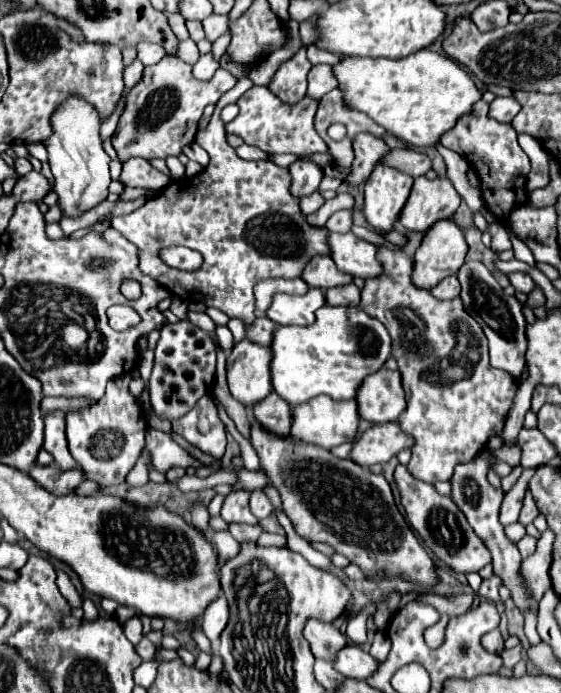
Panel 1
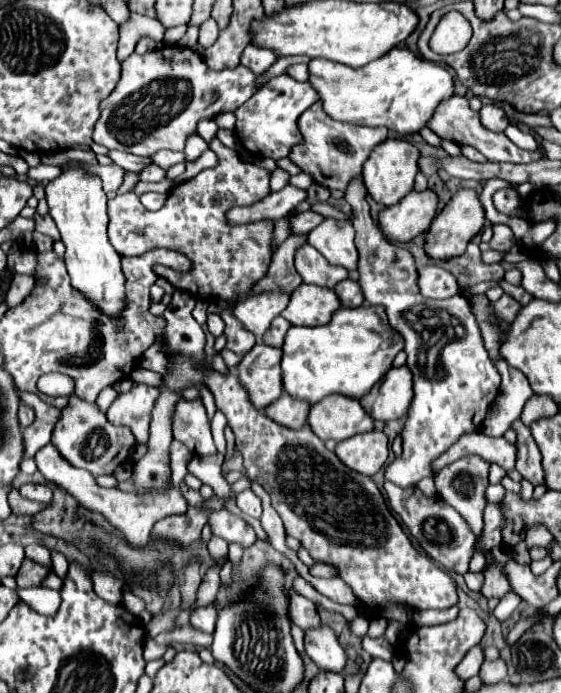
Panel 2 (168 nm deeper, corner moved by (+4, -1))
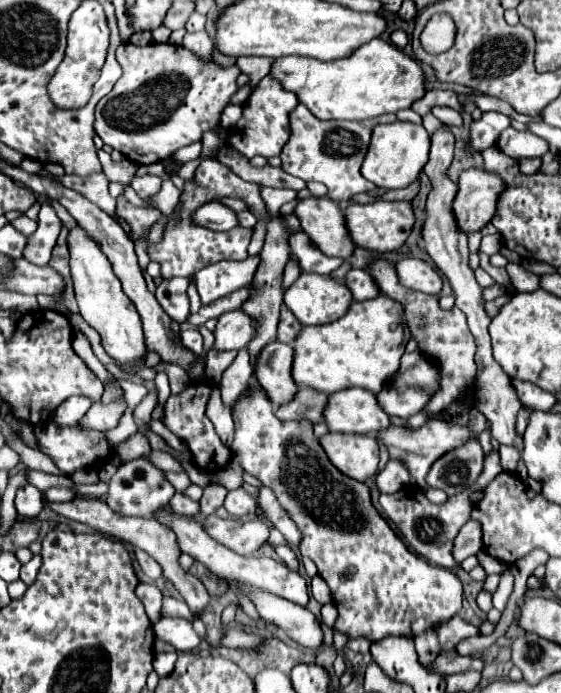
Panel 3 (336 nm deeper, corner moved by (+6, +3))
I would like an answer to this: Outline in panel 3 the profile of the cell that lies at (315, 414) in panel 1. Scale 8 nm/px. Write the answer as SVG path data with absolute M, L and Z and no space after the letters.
M347 388L329 396L325 422L331 432L375 434L391 424L391 416L381 410L371 390Z

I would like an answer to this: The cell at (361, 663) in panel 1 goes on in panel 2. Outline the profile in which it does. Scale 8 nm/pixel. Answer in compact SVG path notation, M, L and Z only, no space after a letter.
M323 626L323 630L311 630L311 634L305 634L305 650L319 670L343 672L349 662L345 648L327 626Z

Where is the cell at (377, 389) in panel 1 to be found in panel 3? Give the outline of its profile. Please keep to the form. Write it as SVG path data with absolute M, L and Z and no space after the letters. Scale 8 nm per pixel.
M417 350L411 354L403 354L401 358L401 370L391 378L391 382L385 384L385 390L381 390L381 394L377 394L377 400L381 402L381 408L389 414L389 416L397 416L397 418L411 418L413 414L421 412L427 402L433 398L433 394L439 390L439 372L437 366L423 354L419 354Z

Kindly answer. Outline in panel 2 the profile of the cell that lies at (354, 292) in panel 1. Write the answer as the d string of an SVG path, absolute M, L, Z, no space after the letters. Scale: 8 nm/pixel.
M349 278L343 280L343 282L339 282L339 284L335 286L335 294L339 296L341 306L347 306L347 308L357 308L357 306L361 306L363 300L365 300L359 284L353 282L353 280L349 280Z

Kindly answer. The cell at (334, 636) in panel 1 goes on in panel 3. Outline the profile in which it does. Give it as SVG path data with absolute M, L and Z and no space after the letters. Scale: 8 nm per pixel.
M169 504L153 510L153 518L171 528L177 536L177 544L179 544L179 550L193 556L197 562L201 562L203 566L207 566L209 570L213 570L217 576L223 576L223 578L237 578L237 580L243 580L243 582L249 582L253 586L261 586L261 590L269 590L273 594L281 594L281 598L285 600L291 600L299 606L307 606L309 602L309 592L307 592L307 584L305 584L305 578L299 574L299 572L293 572L289 570L283 562L277 562L273 558L255 558L255 556L239 556L239 554L233 554L233 550L227 550L225 546L221 546L219 542L215 542L207 532L205 528L201 526L201 522L195 522L187 516L181 516L181 514L175 514L171 510Z

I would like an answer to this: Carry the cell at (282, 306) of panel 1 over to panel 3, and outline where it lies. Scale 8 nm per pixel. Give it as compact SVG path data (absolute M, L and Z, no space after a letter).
M301 272L297 282L285 292L285 304L303 326L319 326L319 324L335 322L347 314L351 302L353 302L353 294L347 288L347 284L337 282L331 276L323 276L323 274Z

